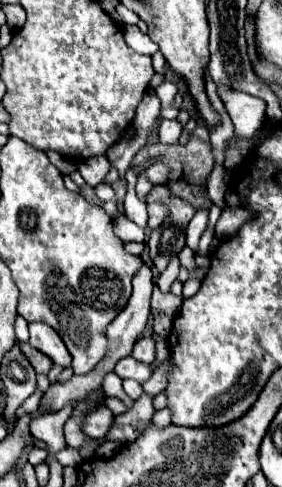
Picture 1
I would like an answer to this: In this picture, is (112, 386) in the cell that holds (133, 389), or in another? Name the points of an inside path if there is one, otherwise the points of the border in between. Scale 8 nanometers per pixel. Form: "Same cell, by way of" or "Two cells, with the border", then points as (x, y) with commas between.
Two cells, with the border (123, 379), (123, 389), (126, 392), (127, 396), (129, 396), (129, 398), (131, 398), (131, 400), (133, 400), (134, 402)

